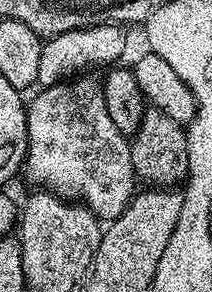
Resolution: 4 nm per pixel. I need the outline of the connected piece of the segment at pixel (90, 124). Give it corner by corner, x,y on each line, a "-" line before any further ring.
79,76
46,86
32,101
28,101
27,158
23,172
31,180
41,180
44,189
54,190
62,198
80,200
100,221
108,222
118,218
132,201
137,179
132,166
130,141
110,119
102,81
87,77
91,76

